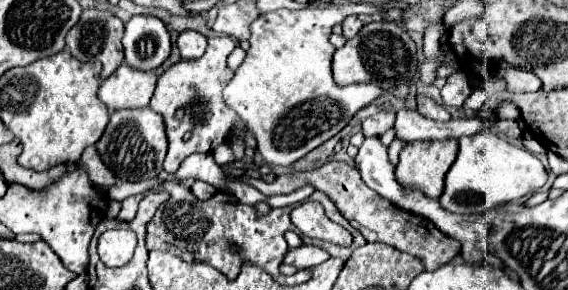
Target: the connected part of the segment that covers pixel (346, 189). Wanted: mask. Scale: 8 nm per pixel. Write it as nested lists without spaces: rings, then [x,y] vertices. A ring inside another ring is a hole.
[[[330,161],[314,171],[298,171],[298,173],[288,173],[288,175],[278,175],[272,183],[264,183],[262,179],[256,177],[242,176],[240,181],[254,185],[258,191],[262,191],[264,195],[282,195],[282,193],[292,193],[308,183],[312,183],[318,191],[326,193],[334,205],[338,207],[338,211],[348,219],[348,223],[358,229],[368,243],[386,243],[392,245],[404,253],[416,255],[424,261],[426,269],[438,269],[444,263],[448,263],[452,257],[456,257],[460,253],[460,243],[444,233],[440,233],[436,229],[436,225],[432,225],[432,221],[424,219],[424,217],[416,217],[414,213],[408,213],[404,209],[394,207],[390,201],[386,201],[384,197],[380,197],[376,191],[372,191],[360,177],[358,169],[350,167],[348,163],[342,161]]]

